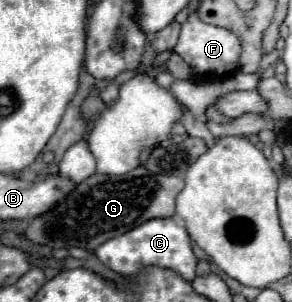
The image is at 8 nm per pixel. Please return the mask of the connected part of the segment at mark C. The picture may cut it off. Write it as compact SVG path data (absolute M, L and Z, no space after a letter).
M150 219L120 237L108 239L94 253L108 269L112 269L120 275L126 275L126 277L140 273L140 269L148 267L148 265L172 269L178 275L182 275L186 281L192 281L196 277L198 259L192 251L188 231L184 227L180 227L174 219Z

